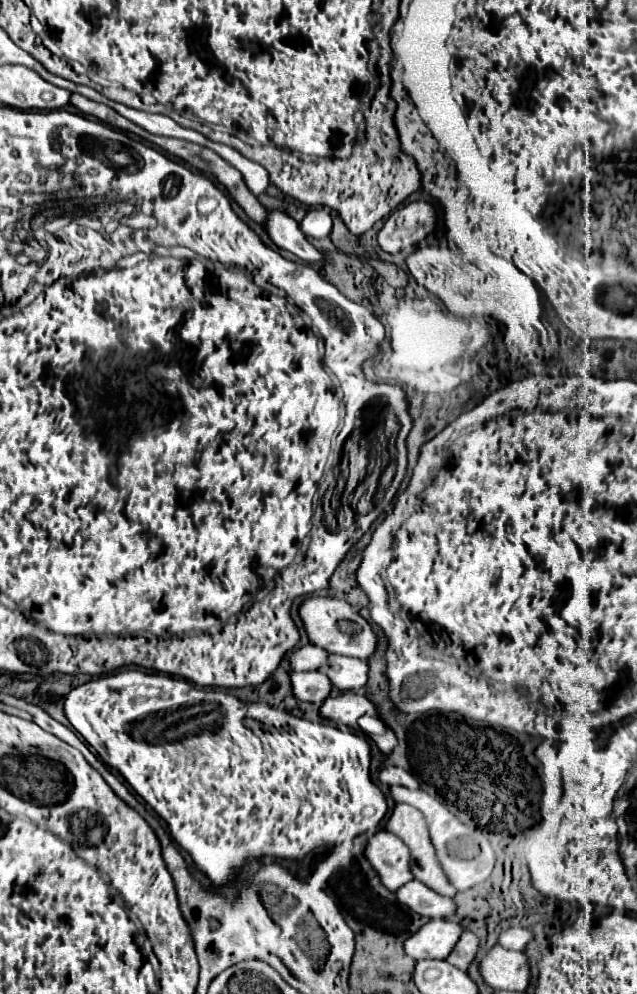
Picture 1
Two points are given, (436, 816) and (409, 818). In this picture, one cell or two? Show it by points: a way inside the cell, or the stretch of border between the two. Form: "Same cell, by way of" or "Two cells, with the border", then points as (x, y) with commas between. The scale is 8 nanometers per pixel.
Two cells, with the border (397, 803), (410, 804), (418, 808), (418, 811), (421, 811), (422, 815), (425, 816), (436, 856)

